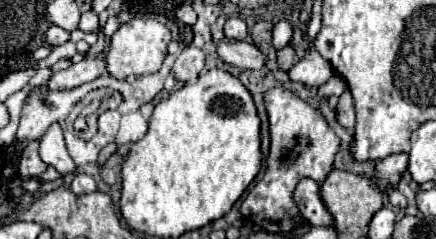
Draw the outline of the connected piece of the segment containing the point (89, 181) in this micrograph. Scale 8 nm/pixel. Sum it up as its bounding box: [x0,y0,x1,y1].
[70,174,96,194]

